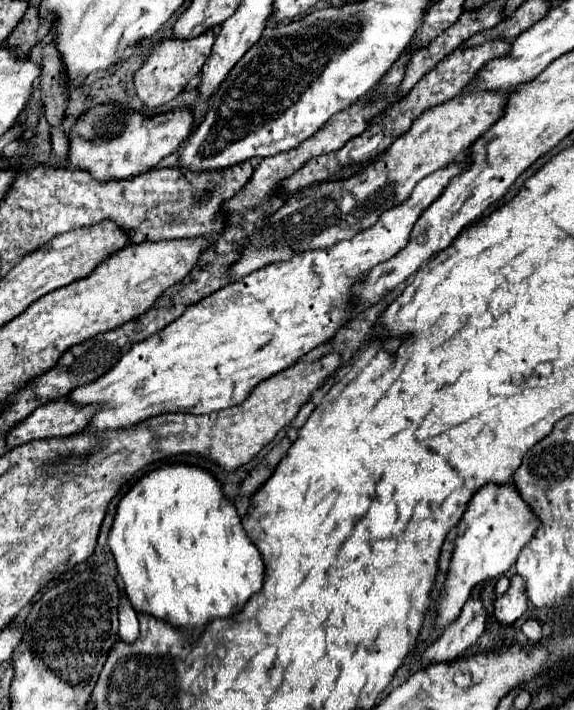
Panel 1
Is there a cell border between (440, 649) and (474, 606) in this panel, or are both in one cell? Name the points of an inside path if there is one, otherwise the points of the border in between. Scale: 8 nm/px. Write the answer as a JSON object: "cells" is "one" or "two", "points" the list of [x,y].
{"cells":"one","points":[[458,626],[468,607]]}

